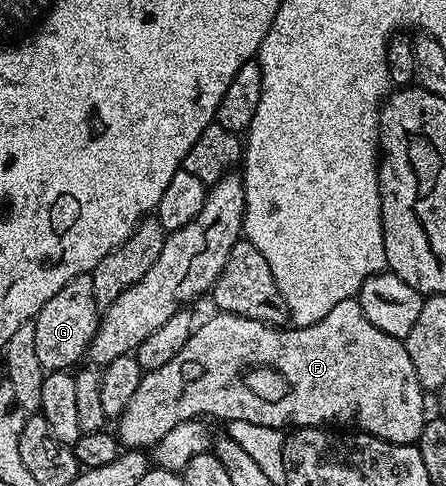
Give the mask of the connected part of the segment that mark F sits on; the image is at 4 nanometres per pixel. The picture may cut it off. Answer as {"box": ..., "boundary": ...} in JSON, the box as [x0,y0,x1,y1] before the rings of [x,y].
{"box":[116,300,428,450],"boundary":[[[357,300],[336,303],[324,319],[311,325],[290,327],[282,334],[264,321],[224,312],[217,316],[203,325],[201,322],[184,343],[182,352],[164,363],[164,367],[143,372],[136,395],[128,399],[128,405],[116,421],[116,436],[127,450],[149,450],[164,439],[172,427],[193,421],[202,415],[200,413],[215,413],[223,423],[247,421],[280,430],[285,430],[286,425],[322,427],[330,423],[326,421],[335,421],[338,424],[335,426],[346,427],[342,425],[358,420],[357,428],[361,432],[397,445],[413,445],[422,434],[428,420],[427,394],[416,375],[416,367],[412,367],[406,346],[399,338],[384,335],[380,327],[372,327]]]}

